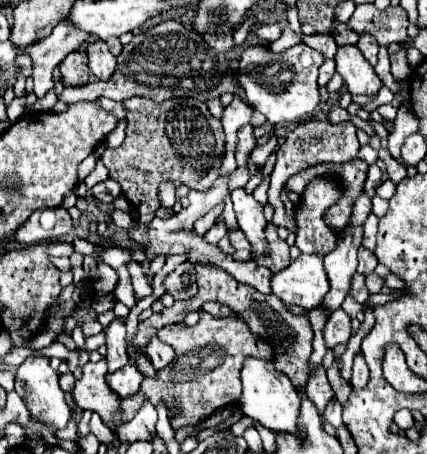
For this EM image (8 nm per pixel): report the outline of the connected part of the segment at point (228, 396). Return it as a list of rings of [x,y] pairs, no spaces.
[[[199,311],[197,325],[175,323],[175,325],[163,327],[163,331],[157,337],[175,349],[175,359],[173,363],[169,363],[169,367],[165,367],[165,371],[159,371],[157,377],[145,377],[141,391],[123,399],[121,409],[123,409],[125,421],[133,419],[139,407],[143,405],[143,401],[149,399],[153,405],[157,405],[159,401],[165,401],[169,409],[177,407],[181,411],[181,415],[171,421],[175,429],[183,425],[195,427],[203,423],[209,415],[213,415],[217,409],[227,405],[239,405],[239,399],[241,399],[239,371],[247,357],[273,361],[273,355],[275,355],[273,345],[267,339],[253,335],[245,319],[239,319],[237,315],[217,319],[209,315],[207,311]]]

